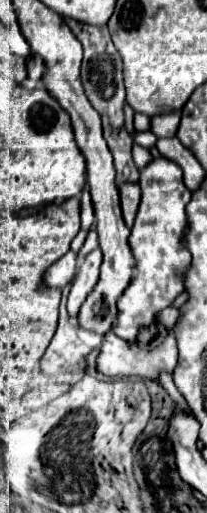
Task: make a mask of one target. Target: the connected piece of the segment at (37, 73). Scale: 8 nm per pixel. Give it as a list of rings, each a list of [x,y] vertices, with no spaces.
[[[29,55],[29,59],[27,59],[27,71],[29,71],[29,79],[39,83],[43,79],[43,73],[45,73],[43,59],[39,55]]]

